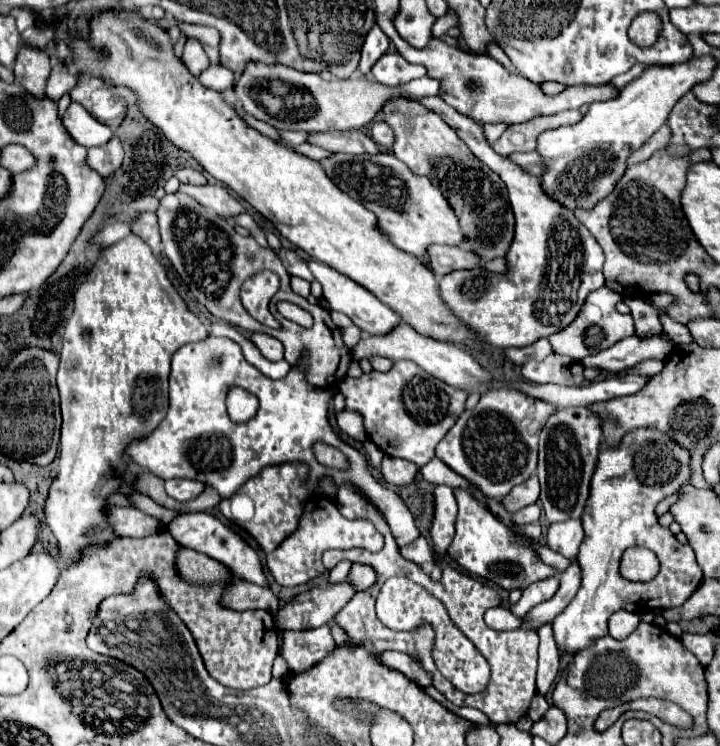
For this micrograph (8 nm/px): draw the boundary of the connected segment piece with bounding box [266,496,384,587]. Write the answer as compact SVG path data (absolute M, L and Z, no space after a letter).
M312 496L306 502L306 510L300 518L298 530L292 532L274 552L266 556L266 564L274 576L274 580L282 587L300 586L324 572L322 554L328 548L348 550L348 548L364 548L368 552L378 552L384 544L382 534L368 520L348 520L338 512L338 506L328 496Z

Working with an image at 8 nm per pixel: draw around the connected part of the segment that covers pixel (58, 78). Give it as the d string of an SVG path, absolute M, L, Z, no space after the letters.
M58 62L52 68L52 76L48 80L46 96L54 102L58 102L66 92L70 92L76 86L76 72L70 72L62 62Z

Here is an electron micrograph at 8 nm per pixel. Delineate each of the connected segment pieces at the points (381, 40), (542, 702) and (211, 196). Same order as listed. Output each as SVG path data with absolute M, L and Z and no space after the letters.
M374 24L372 30L368 32L366 40L364 40L364 46L362 46L362 58L360 58L358 70L360 70L362 74L368 74L370 68L376 64L376 60L378 60L380 56L386 54L388 44L390 44L388 36Z
M537 693L532 699L530 708L528 710L528 716L533 722L539 721L549 708L549 704L545 697Z
M204 184L204 186L180 186L180 192L186 192L206 208L214 210L218 216L238 216L244 214L244 206L228 194L228 190L220 184Z

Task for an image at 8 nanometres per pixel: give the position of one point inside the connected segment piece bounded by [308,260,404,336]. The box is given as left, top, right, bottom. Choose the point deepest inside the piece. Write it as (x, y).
(372, 317)

